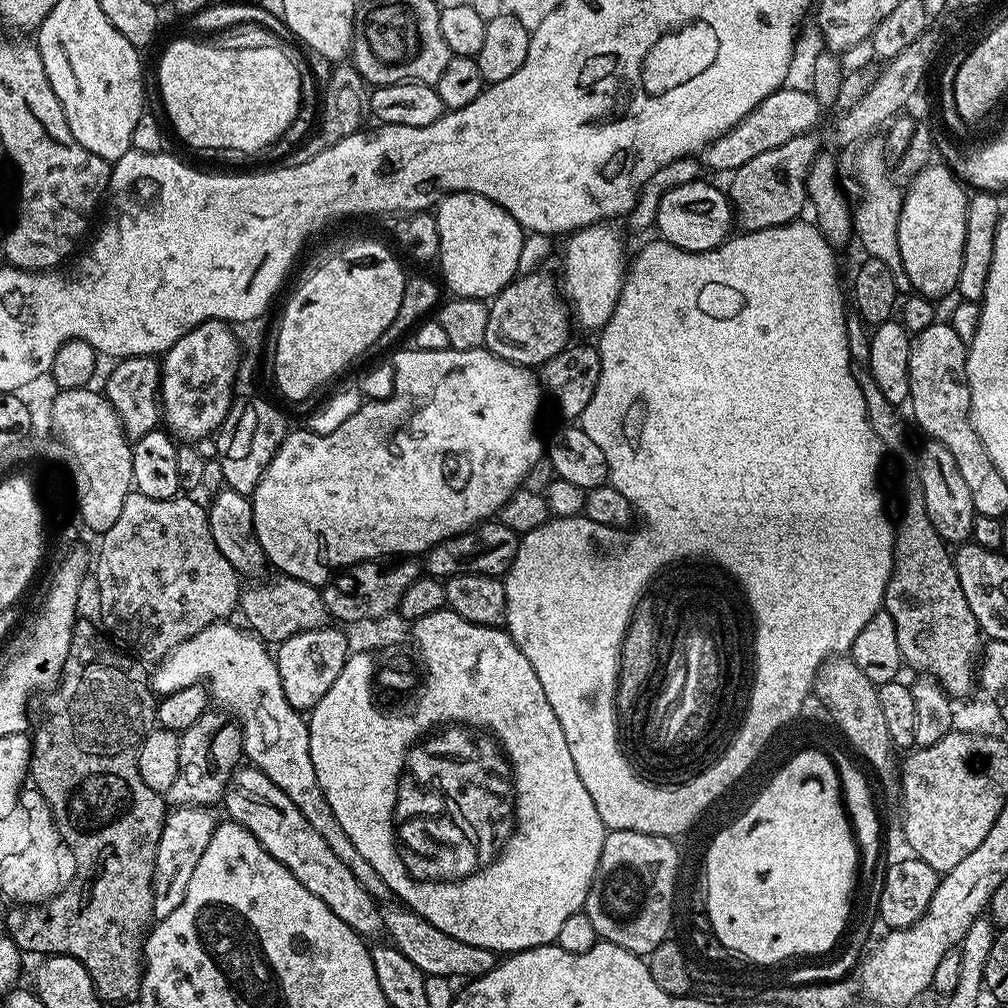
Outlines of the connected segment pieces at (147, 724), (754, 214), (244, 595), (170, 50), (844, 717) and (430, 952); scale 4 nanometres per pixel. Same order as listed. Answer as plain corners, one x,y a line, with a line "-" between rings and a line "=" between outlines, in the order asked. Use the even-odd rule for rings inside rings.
84,618
77,619
75,626
72,627
70,650
58,683
51,690
45,691
39,698
33,699
30,704
30,739
32,742
30,780
36,791
42,794
42,798
46,798
46,802
50,806
56,829
60,832
67,851
70,853
71,863
72,860
76,863
76,873
73,876
71,873
70,879
64,887
49,900
33,904
27,911
20,906
13,907
13,912
8,916
6,932
19,946
21,953
40,952
39,954
78,958
82,962
82,966
86,966
86,970
92,975
96,994
101,1001
108,1003
109,1000
112,1004
135,1005
140,999
140,977
144,971
144,941
154,924
156,851
164,829
166,815
165,797
161,793
150,790
150,786
146,786
146,782
142,782
142,774
138,774
136,765
136,754
140,751
140,743
143,742
145,734
152,731
156,724
158,696
152,691
149,669
147,667
144,669
138,661
131,660
127,656
127,654
129,655
127,651
124,653
112,648
113,641
111,639
108,639
109,641
103,640
100,637
101,629
97,628
=
816,134
790,138
784,145
755,155
733,171
730,176
732,185
727,185
726,195
732,202
735,227
744,232
757,232
801,219
803,212
800,211
809,203
806,186
808,171
821,148
=
283,574
273,577
273,580
261,579
256,582
261,584
256,584
253,588
245,587
240,593
239,611
244,611
249,624
247,627
261,640
279,642
299,632
323,628
329,623
328,607
324,605
321,589
317,585
=
176,40
165,46
156,76
160,79
158,99
164,103
167,123
170,128
172,123
173,130
197,150
221,148
236,154
271,149
300,110
300,74
287,51
272,42
258,49
218,49
209,42
195,44
192,40
=
847,655
834,656
824,661
816,671
816,681
820,684
820,699
827,715
832,715
834,723
840,727
842,735
856,752
868,759
868,764
882,779
893,779
898,768
898,752
892,746
892,739
886,730
882,706
878,703
878,687
858,670
858,666
=
395,906
389,912
383,913
383,931
388,932
387,939
393,948
397,948
418,970
422,970
425,976
446,976
457,978
475,978
494,970
498,962
497,953
486,950
482,946
470,946
466,942
458,942
458,938
450,938
450,934
442,934
438,926
426,922
417,912
407,906

